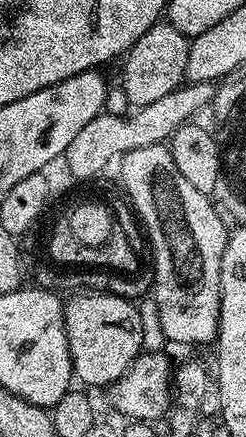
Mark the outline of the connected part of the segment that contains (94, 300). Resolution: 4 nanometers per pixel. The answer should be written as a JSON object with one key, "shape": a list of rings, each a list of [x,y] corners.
{"shape":[[[75,295],[66,300],[63,309],[65,333],[69,341],[71,369],[84,388],[110,388],[126,373],[129,365],[143,351],[139,308],[132,300],[116,295]]]}

